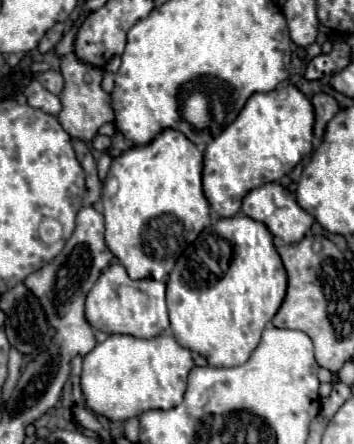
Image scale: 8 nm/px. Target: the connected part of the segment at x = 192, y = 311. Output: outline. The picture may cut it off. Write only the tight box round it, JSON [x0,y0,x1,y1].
[167,215,287,367]

